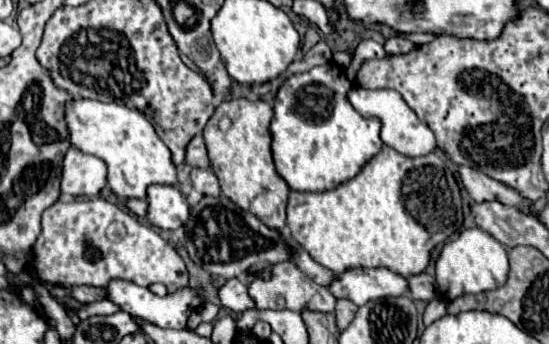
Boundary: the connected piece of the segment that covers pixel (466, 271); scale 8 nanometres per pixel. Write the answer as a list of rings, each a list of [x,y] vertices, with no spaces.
[[[480,227],[464,229],[454,241],[444,243],[438,259],[436,259],[436,285],[440,295],[446,301],[452,301],[464,293],[480,293],[490,291],[504,285],[508,277],[508,255],[500,241],[496,241],[490,233]]]

